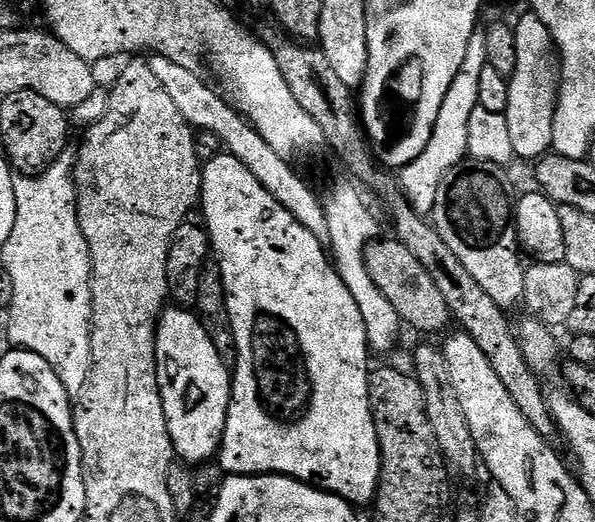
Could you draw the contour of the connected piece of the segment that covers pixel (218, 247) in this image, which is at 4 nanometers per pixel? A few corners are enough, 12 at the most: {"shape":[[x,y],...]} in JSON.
{"shape":[[235,156],[200,212],[231,476],[378,495],[364,318]]}

